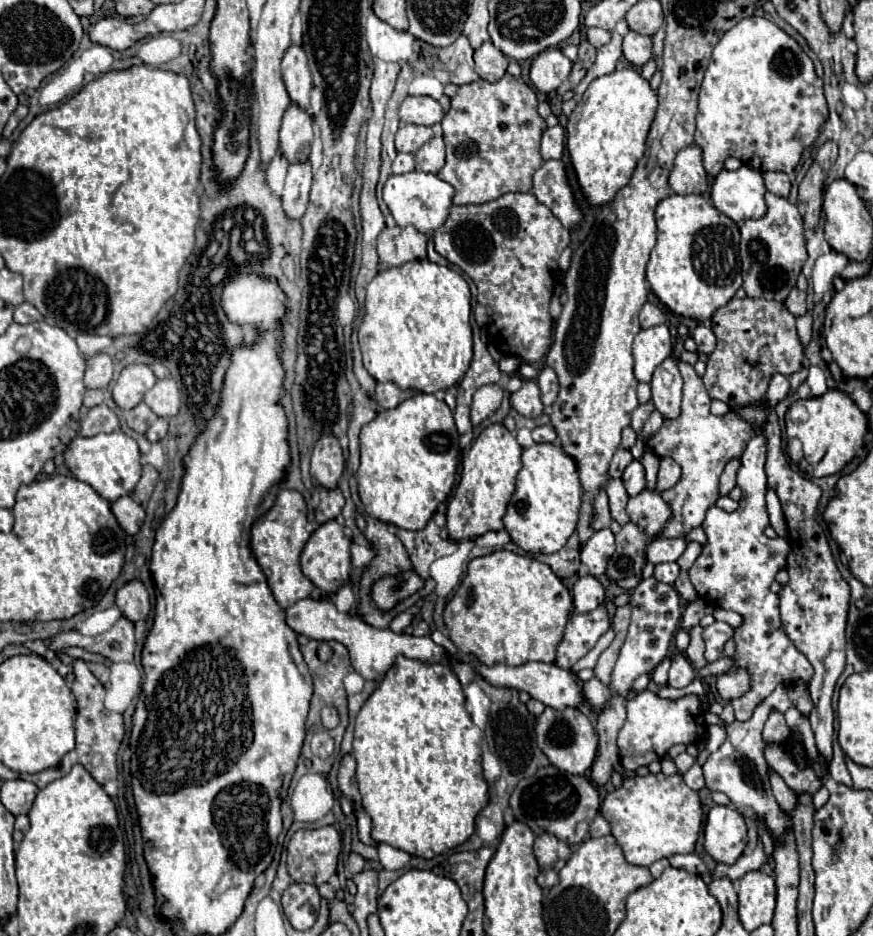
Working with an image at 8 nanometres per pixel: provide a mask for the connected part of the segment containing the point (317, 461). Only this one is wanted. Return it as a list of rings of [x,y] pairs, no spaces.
[[[323,435],[311,455],[311,475],[321,487],[337,487],[341,473],[345,467],[345,457],[339,445],[339,439],[335,435]]]

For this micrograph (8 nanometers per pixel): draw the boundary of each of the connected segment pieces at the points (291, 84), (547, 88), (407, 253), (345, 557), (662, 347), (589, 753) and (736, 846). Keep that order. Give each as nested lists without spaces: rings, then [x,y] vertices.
[[[291,45],[285,51],[281,71],[283,71],[283,81],[285,81],[285,87],[289,91],[289,97],[299,107],[305,109],[309,105],[309,93],[311,93],[313,83],[311,83],[307,55],[305,55],[305,49],[301,45]]]
[[[545,49],[531,63],[531,81],[541,93],[553,93],[569,75],[571,61],[561,53],[561,49]]]
[[[385,227],[377,239],[379,261],[385,267],[399,267],[413,259],[425,259],[427,237],[415,227]]]
[[[331,519],[327,523],[323,523],[317,531],[311,533],[309,541],[303,547],[301,553],[301,569],[305,573],[305,577],[309,577],[321,591],[323,597],[327,593],[335,593],[351,575],[351,541],[345,535],[345,525],[337,519]]]
[[[657,325],[641,329],[633,341],[633,359],[635,359],[635,379],[649,383],[655,367],[671,355],[671,335],[667,325]]]
[[[547,707],[537,719],[535,737],[537,737],[537,745],[549,757],[551,765],[565,771],[565,773],[585,775],[595,761],[597,733],[593,729],[591,721],[577,707],[567,707],[563,711],[555,711],[555,709]]]
[[[717,805],[707,813],[705,849],[717,863],[735,863],[747,845],[747,825],[737,809]]]

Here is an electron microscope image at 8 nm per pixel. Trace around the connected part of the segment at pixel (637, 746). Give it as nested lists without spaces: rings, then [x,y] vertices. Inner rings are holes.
[[[641,691],[631,701],[625,703],[627,719],[625,725],[619,731],[617,747],[619,747],[619,759],[621,765],[629,771],[635,771],[637,767],[647,767],[653,761],[661,761],[665,753],[677,745],[677,743],[697,743],[705,733],[705,721],[701,713],[701,703],[697,697],[687,695],[677,701],[661,699],[653,691]]]

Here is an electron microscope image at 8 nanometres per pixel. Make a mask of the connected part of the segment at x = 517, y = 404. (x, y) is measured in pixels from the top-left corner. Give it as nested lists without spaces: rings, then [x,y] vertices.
[[[525,381],[523,387],[511,395],[511,405],[519,415],[525,417],[539,417],[543,413],[541,391],[535,381]]]

